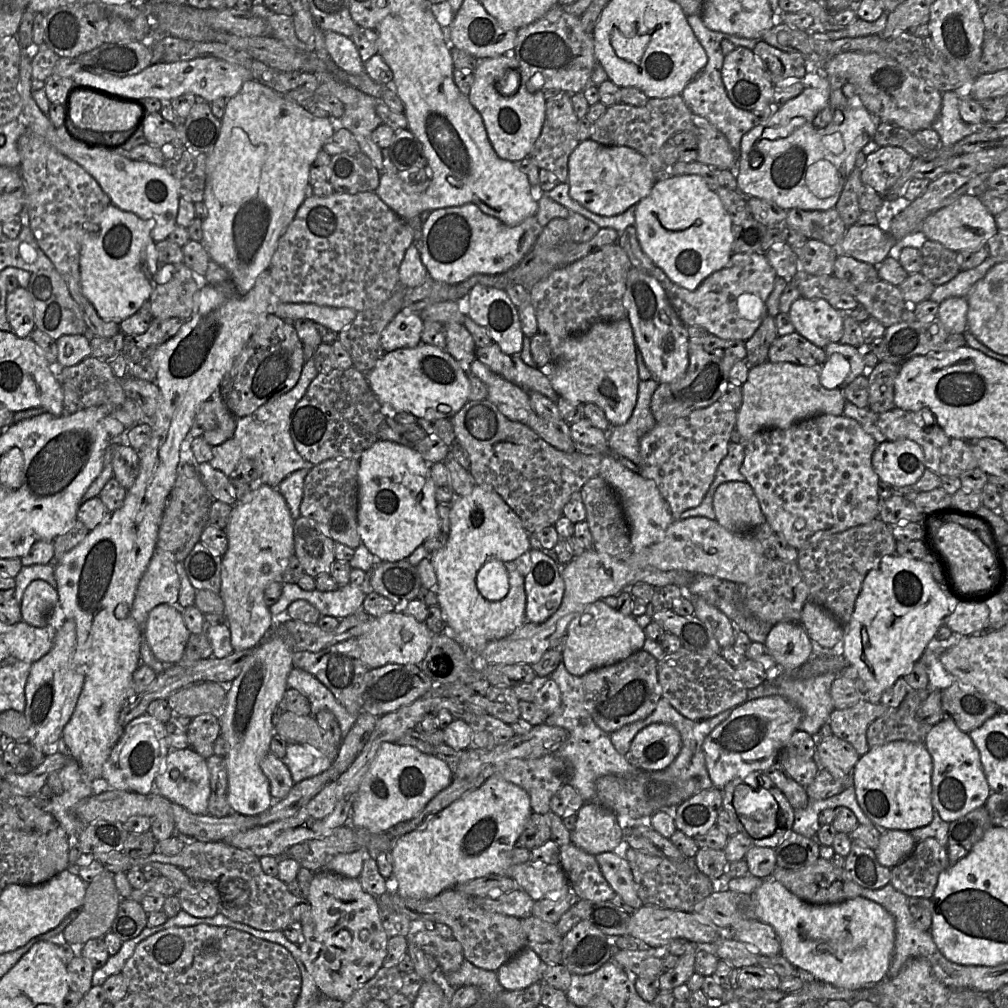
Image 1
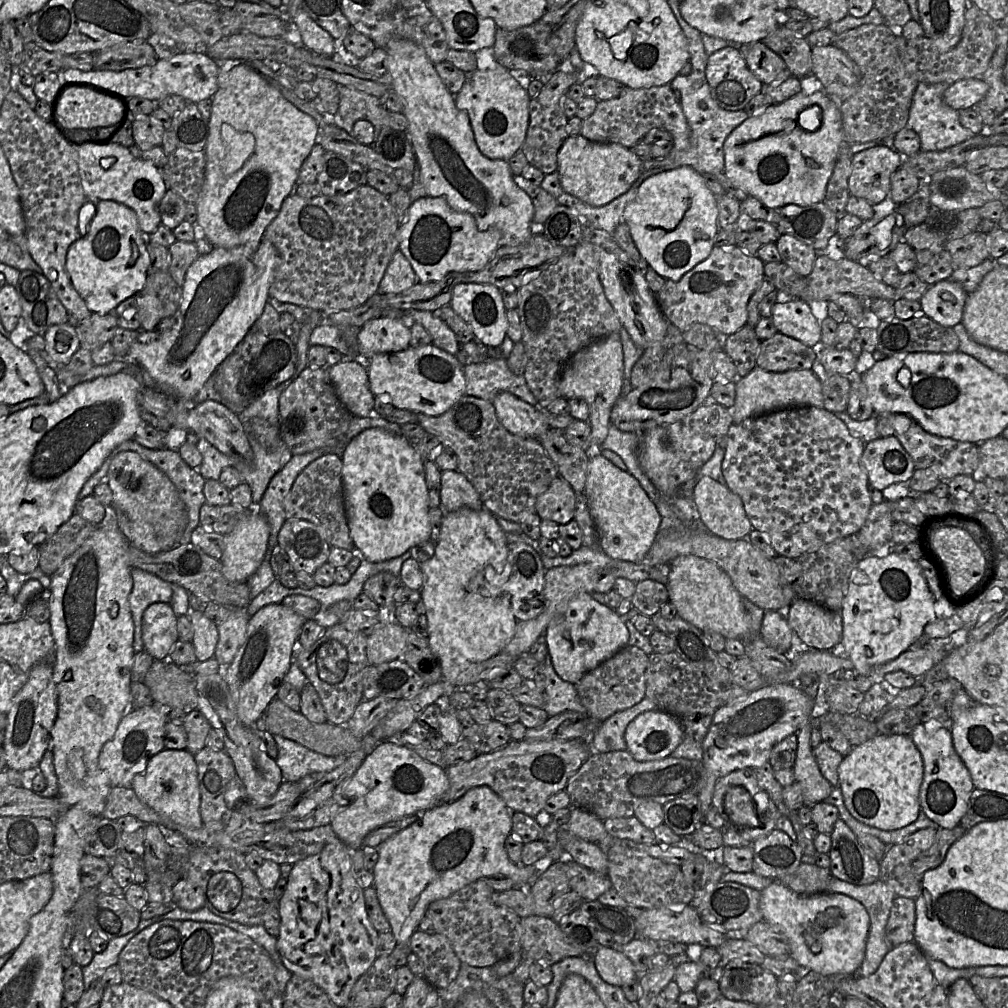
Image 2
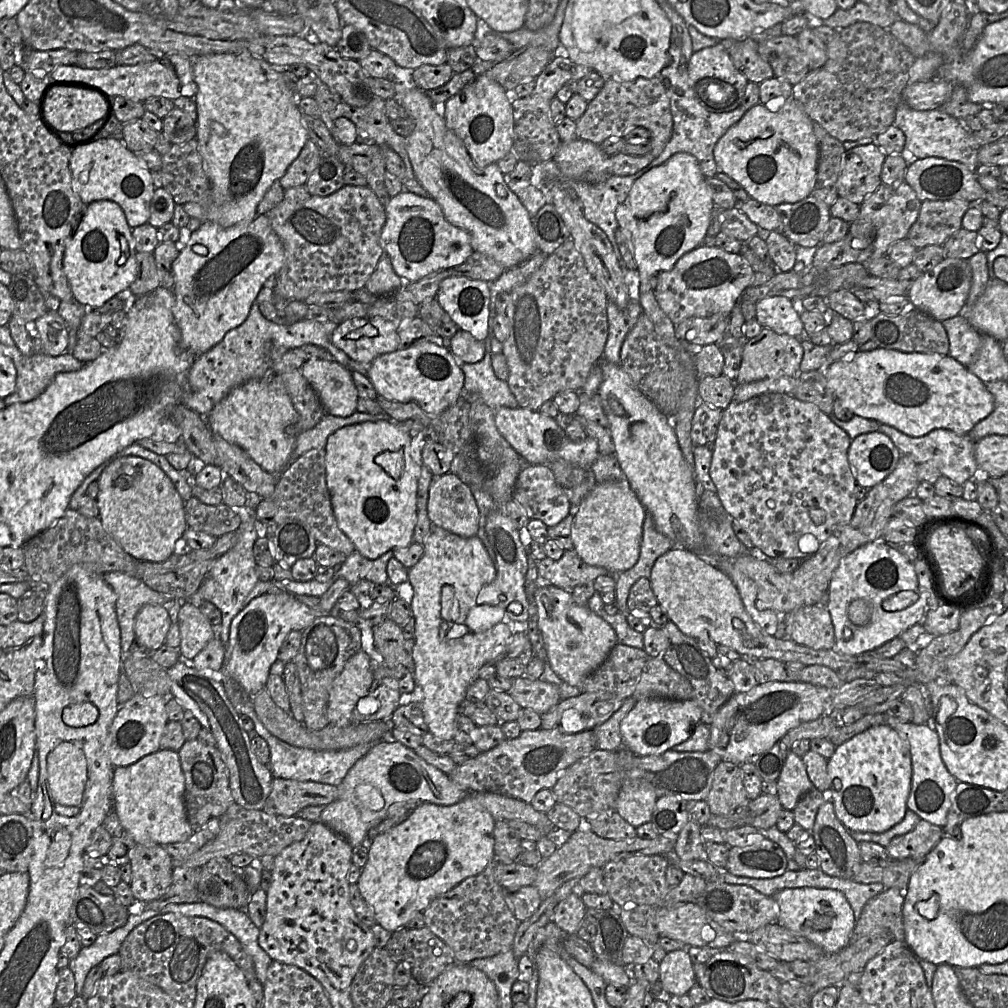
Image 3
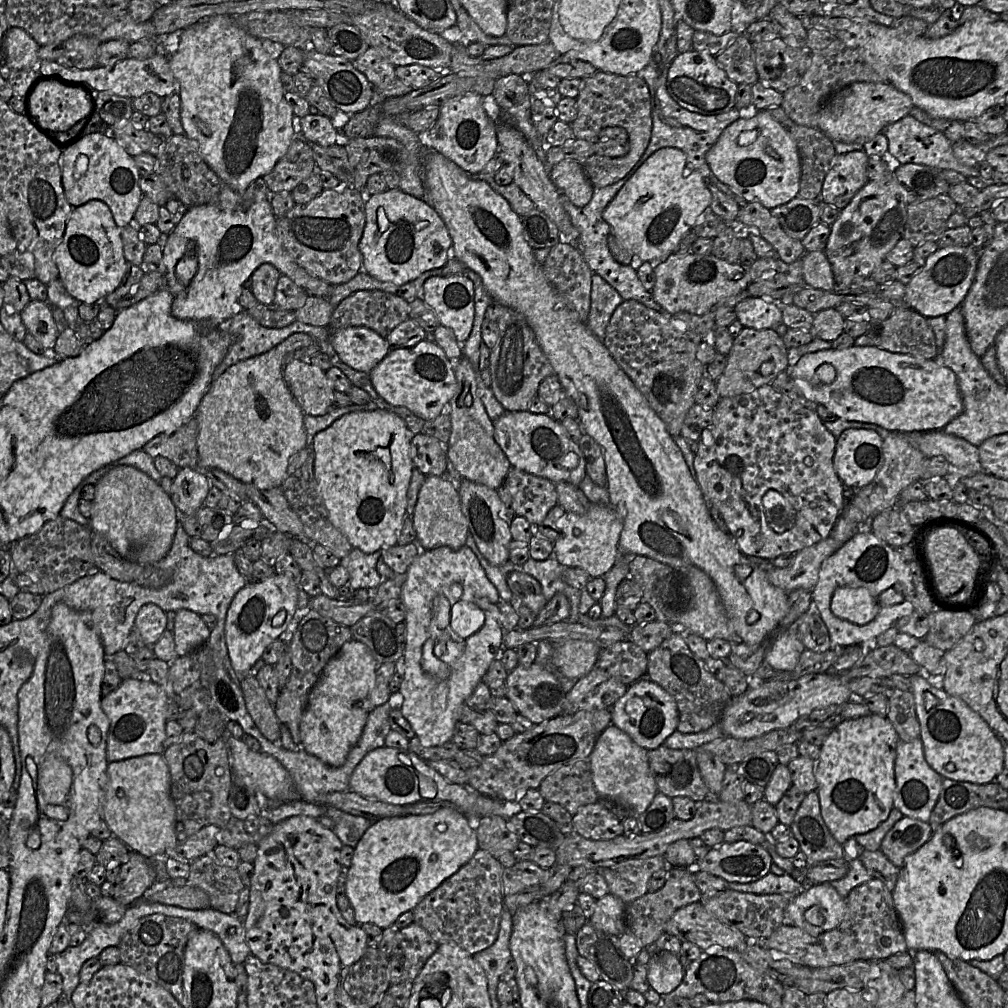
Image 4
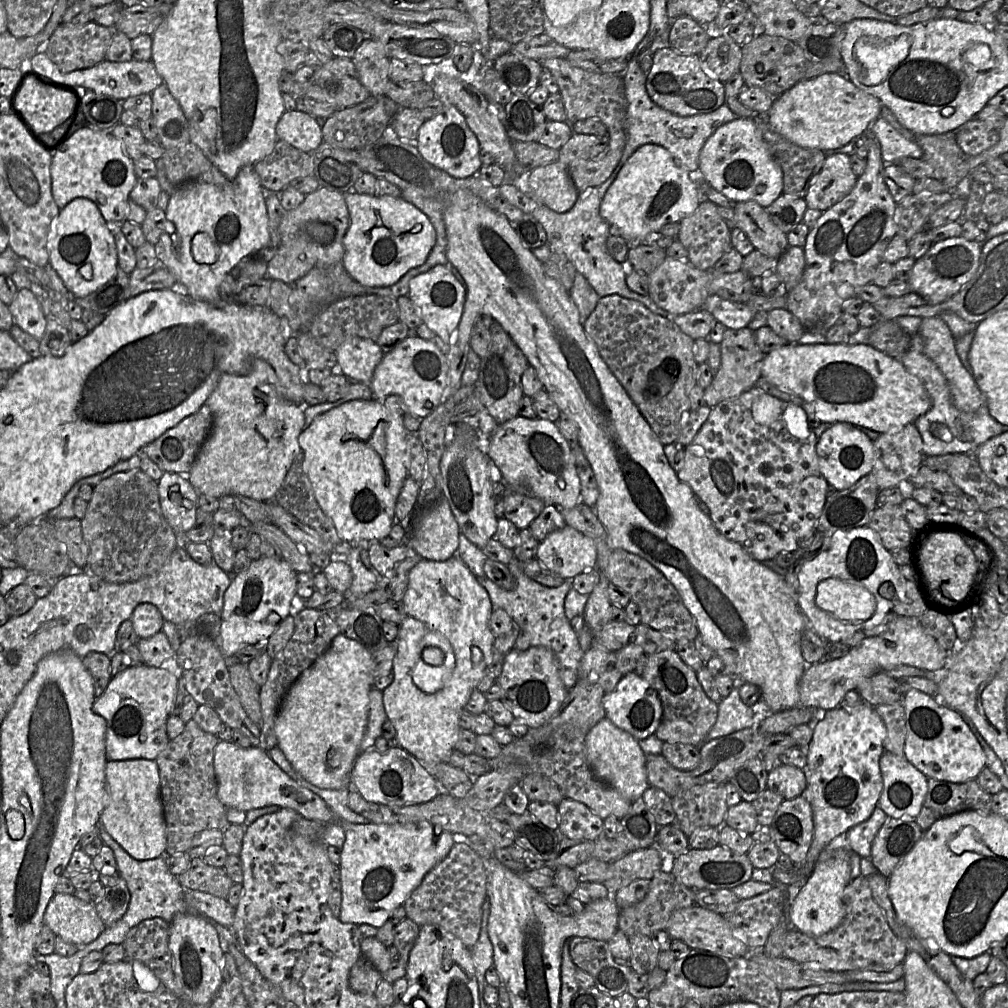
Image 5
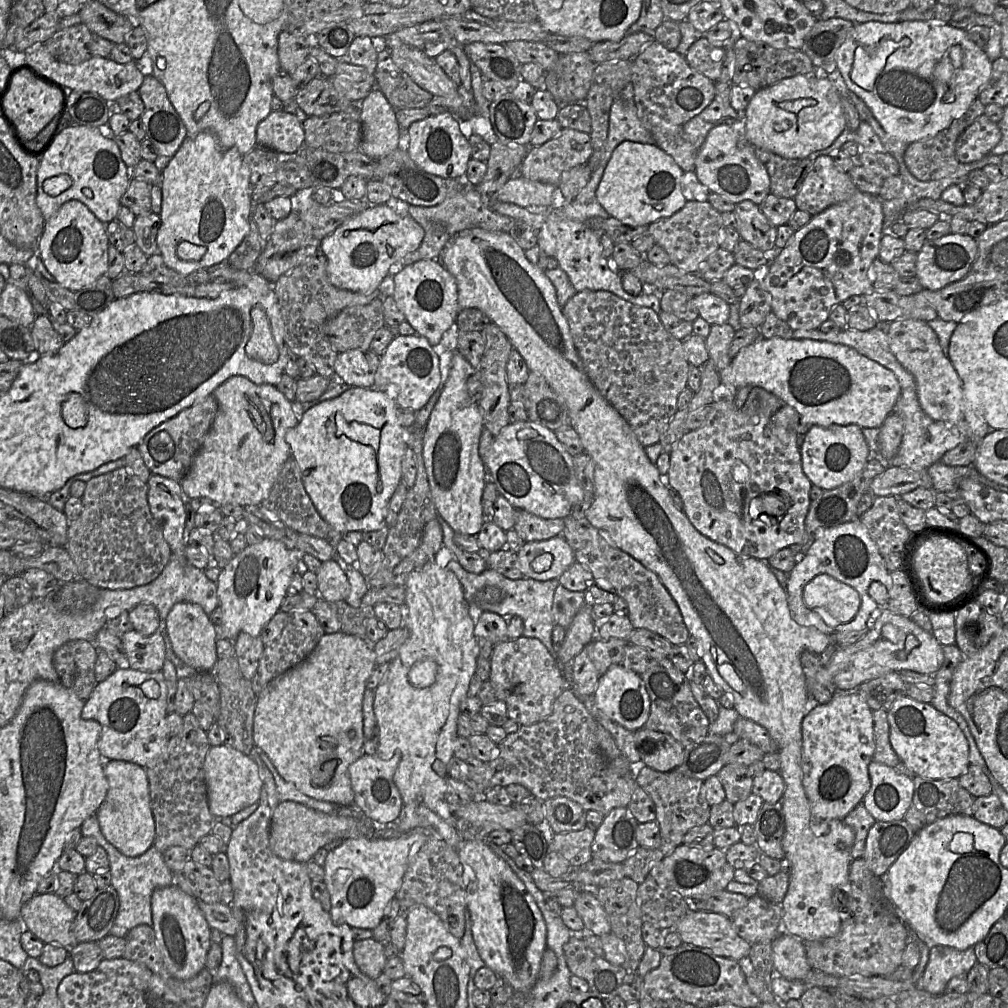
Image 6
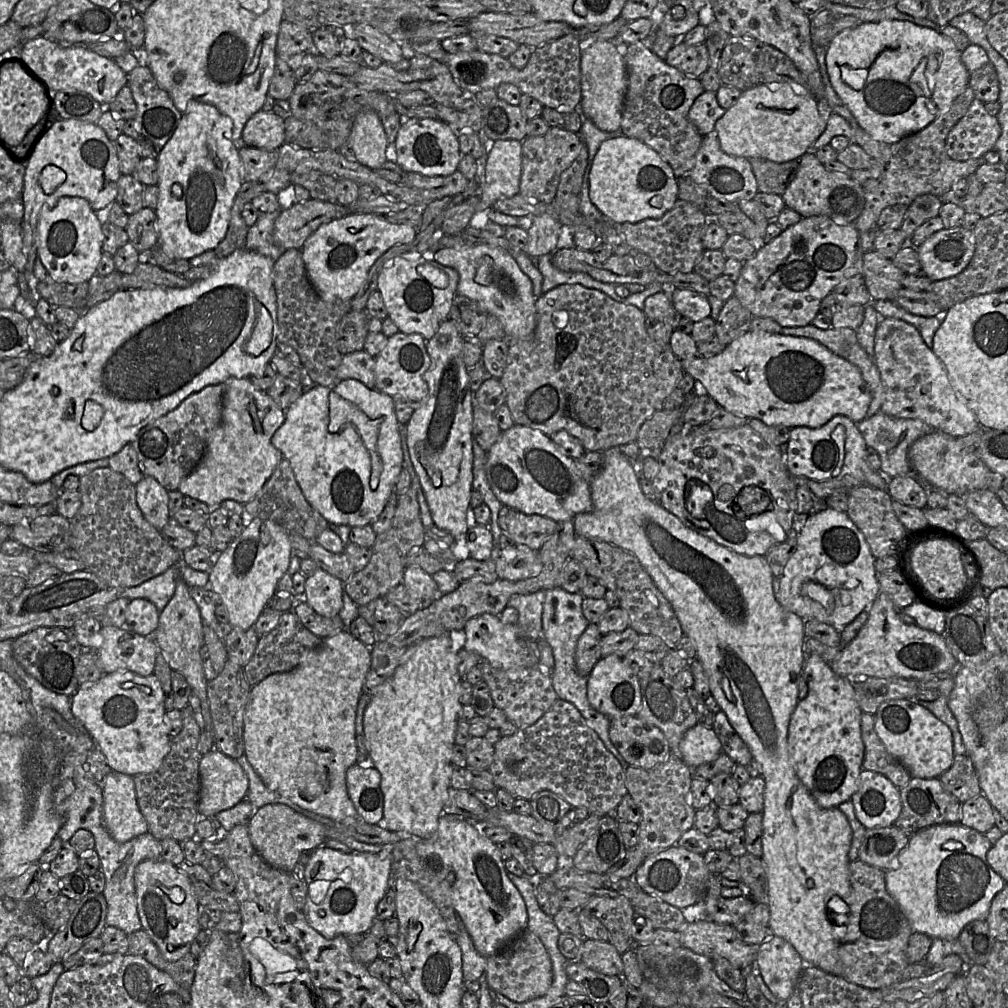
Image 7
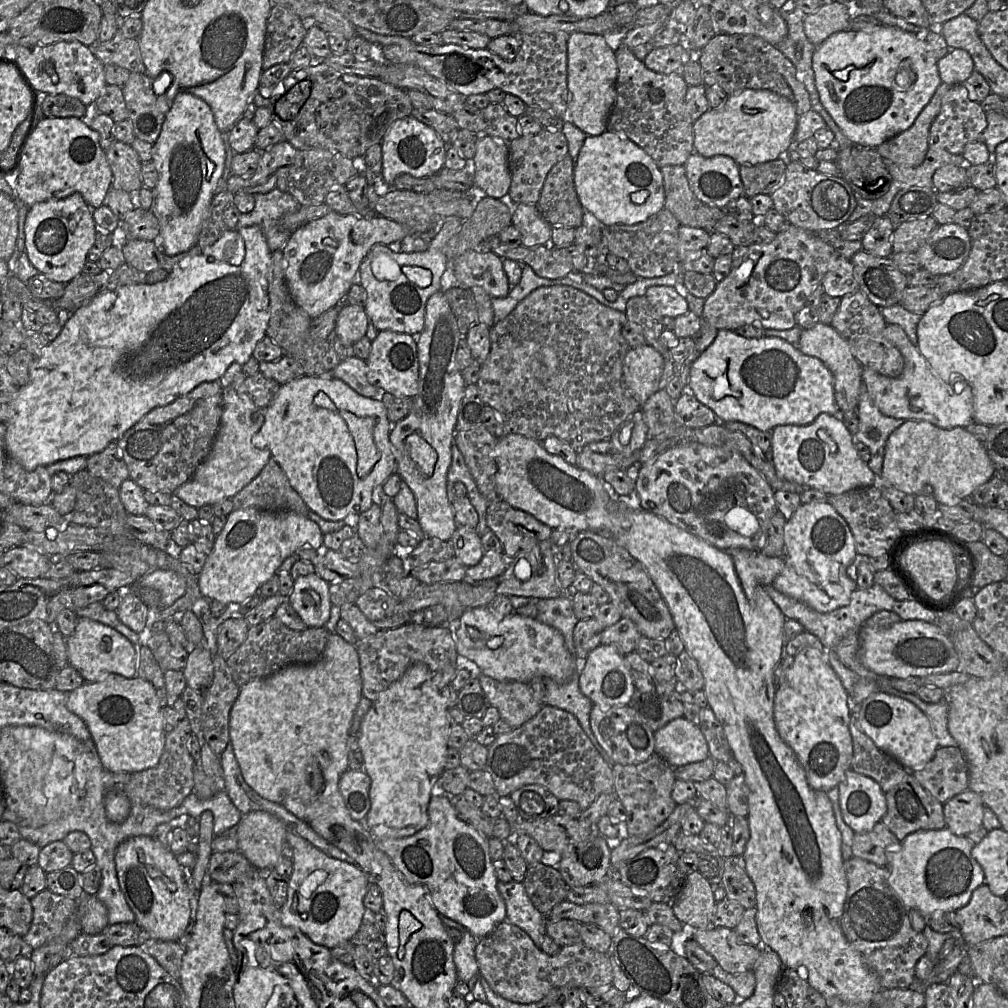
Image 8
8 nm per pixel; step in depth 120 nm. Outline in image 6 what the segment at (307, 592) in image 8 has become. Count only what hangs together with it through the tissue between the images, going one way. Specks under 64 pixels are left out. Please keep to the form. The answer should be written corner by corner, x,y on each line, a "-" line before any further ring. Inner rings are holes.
335,559
322,562
317,576
317,595
329,602
343,601
347,598
350,585
346,573

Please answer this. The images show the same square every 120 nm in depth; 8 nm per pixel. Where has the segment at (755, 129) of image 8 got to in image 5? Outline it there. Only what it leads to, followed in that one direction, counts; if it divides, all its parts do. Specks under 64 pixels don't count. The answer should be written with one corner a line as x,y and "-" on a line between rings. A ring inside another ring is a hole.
825,73
797,82
777,96
765,114
770,129
786,140
826,151
864,136
880,117
882,107
877,97
859,89
846,75

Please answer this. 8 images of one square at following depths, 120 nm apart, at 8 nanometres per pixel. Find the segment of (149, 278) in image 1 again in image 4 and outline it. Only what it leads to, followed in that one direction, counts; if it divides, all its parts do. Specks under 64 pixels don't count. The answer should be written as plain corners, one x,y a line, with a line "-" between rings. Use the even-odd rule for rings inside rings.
90,200
73,208
63,239
54,251
54,260
67,292
81,303
102,302
120,285
128,262
123,254
121,229
107,204

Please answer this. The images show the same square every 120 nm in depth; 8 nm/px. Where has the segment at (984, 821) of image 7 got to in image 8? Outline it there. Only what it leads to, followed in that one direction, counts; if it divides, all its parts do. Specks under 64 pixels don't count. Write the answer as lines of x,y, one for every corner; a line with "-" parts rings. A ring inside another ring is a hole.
966,790
943,804
946,828
956,836
967,836
982,827
984,809
981,797

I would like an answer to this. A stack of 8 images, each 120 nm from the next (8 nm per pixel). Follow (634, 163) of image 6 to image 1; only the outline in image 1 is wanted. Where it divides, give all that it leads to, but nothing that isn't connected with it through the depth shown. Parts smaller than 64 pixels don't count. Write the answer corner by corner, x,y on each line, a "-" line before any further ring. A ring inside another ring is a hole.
700,175
659,176
651,192
635,206
634,226
641,248
674,284
695,290
708,276
728,264
734,253
733,224
718,195

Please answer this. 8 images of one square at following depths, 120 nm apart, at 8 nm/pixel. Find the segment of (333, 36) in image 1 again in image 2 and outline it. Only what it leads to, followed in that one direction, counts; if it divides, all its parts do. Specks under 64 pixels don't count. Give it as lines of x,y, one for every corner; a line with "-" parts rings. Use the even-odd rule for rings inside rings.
296,11
290,22
301,34
303,45
323,56
332,57
335,53
335,39
323,28
317,25
304,11

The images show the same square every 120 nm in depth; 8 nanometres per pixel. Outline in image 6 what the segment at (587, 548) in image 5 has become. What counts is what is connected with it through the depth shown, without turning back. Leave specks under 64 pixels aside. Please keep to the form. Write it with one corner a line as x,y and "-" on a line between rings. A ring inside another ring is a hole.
562,535
526,542
516,553
524,578
538,581
559,579
576,562
573,549

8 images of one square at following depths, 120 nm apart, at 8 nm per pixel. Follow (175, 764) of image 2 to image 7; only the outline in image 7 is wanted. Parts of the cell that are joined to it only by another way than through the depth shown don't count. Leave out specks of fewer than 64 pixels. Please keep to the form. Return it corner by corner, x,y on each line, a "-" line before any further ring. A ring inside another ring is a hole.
110,771
102,781
103,823
111,837
127,842
149,832
140,811
133,776

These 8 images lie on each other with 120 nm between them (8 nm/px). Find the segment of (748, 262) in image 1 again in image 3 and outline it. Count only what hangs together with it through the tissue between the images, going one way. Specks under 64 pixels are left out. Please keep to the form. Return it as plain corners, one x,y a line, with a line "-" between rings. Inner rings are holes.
700,245
684,254
671,270
657,274
658,284
654,296
662,311
675,325
692,317
708,318
718,313
730,315
734,307
740,304
746,288
751,286
754,273
740,254

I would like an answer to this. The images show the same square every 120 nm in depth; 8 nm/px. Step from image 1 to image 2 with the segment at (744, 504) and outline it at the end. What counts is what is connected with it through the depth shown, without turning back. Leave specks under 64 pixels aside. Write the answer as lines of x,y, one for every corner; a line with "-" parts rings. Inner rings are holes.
698,473
693,498
700,522
712,534
726,540
747,539
753,531
742,499
725,484

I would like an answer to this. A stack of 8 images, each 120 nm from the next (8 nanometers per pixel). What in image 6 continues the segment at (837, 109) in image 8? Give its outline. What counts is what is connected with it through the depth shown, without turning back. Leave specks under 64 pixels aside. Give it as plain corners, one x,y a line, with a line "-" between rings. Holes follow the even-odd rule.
929,20
899,21
892,23
867,21
855,24
846,35
845,40
836,53
836,65
847,88
865,102
884,131
888,135
906,144
933,137
949,127
953,120
961,117
972,102
978,98
979,91
989,81
992,72
992,60
987,56
982,47
969,38
965,29
955,28
950,23
943,21

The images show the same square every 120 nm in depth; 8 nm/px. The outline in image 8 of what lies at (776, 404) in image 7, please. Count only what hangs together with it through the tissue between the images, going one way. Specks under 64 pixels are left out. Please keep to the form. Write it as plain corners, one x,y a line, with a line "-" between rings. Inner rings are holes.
718,330
711,345
692,363
687,390
710,408
719,421
742,422
764,432
779,425
808,425
822,413
843,420
835,401
831,371
821,360
803,354
796,345
777,337
746,338
731,330

